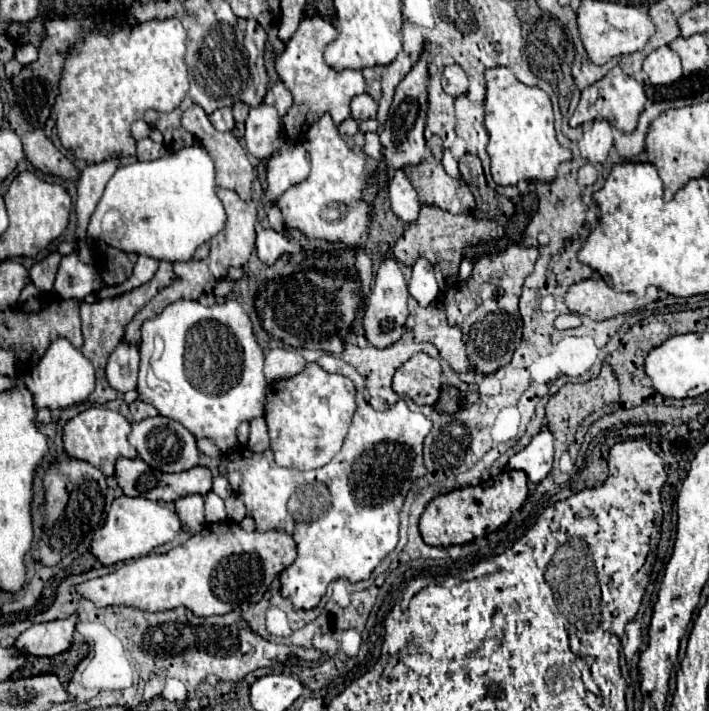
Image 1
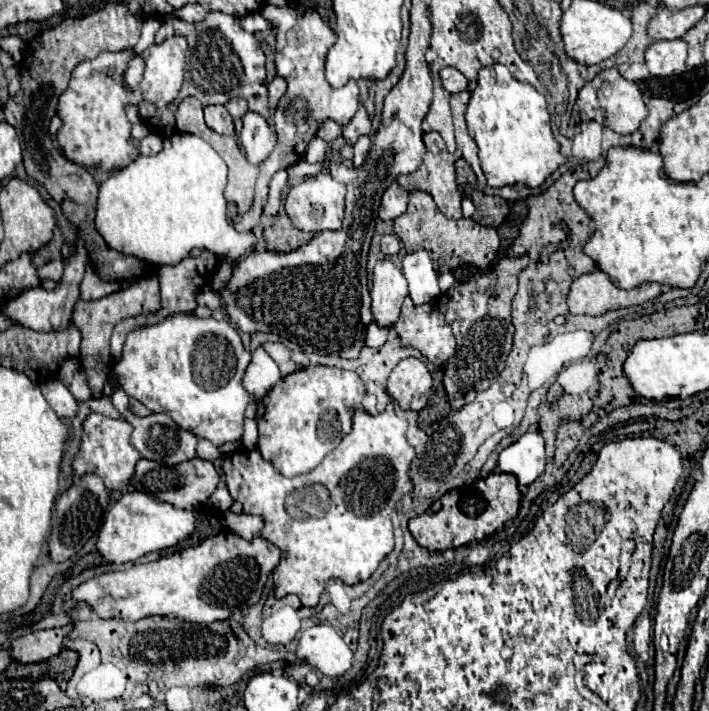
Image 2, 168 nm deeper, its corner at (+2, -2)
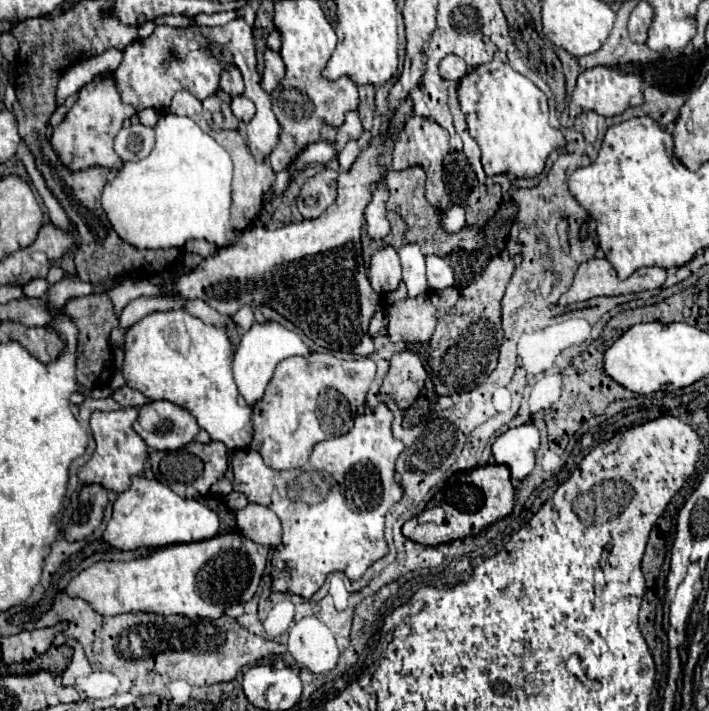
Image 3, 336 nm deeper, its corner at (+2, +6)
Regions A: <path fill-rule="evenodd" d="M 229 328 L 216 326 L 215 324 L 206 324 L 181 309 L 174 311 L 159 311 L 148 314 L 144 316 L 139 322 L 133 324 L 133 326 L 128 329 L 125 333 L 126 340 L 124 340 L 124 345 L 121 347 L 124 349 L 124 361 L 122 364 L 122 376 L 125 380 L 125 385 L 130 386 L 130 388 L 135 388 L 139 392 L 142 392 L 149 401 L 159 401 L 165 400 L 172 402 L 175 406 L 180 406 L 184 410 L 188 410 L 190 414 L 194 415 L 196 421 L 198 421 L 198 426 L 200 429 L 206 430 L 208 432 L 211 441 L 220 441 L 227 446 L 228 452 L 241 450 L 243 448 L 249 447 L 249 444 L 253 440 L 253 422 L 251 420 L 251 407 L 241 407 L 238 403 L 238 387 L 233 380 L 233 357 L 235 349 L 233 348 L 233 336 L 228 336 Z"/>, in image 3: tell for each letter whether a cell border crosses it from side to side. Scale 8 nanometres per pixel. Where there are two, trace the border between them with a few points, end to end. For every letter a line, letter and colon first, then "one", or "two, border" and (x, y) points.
A: one

